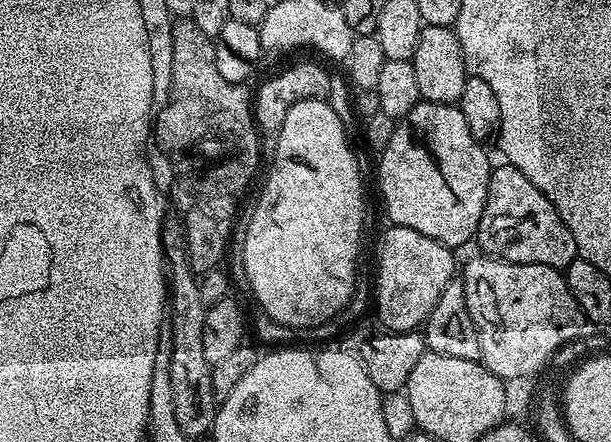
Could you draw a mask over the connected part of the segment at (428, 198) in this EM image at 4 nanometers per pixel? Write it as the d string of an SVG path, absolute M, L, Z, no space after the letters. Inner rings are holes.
M419 100L418 105L395 124L388 147L380 150L378 185L382 188L382 201L386 204L387 222L412 227L412 231L420 231L420 235L428 235L447 247L473 242L484 211L492 168L492 162L482 149L485 149L483 142L477 141L472 131L468 131L468 123L457 104Z

